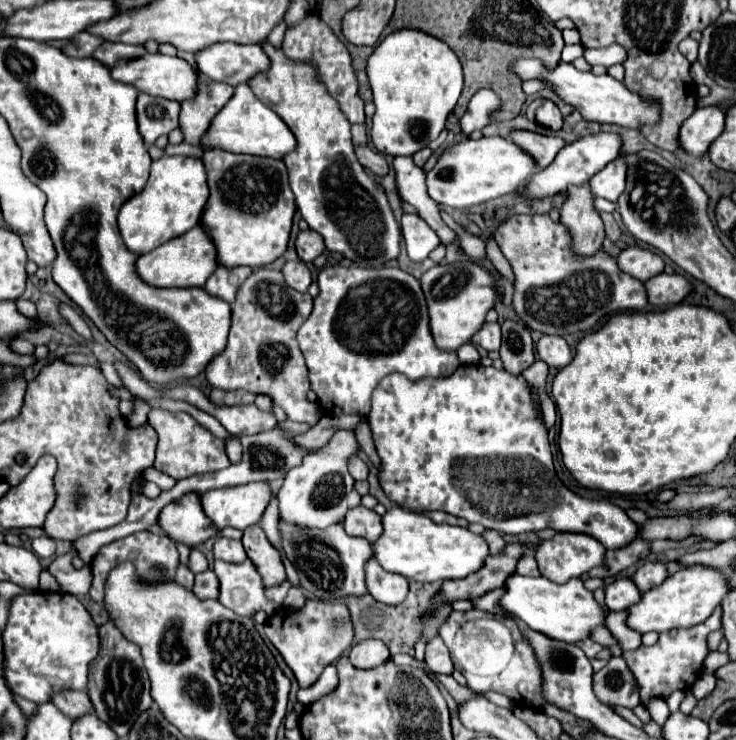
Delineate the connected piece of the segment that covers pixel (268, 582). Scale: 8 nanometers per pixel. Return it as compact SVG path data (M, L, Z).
M258 524L244 530L242 544L246 548L248 558L254 562L258 572L262 572L264 586L274 586L274 584L280 584L286 580L286 572L284 572L280 554L270 544L270 540L266 538L264 530Z

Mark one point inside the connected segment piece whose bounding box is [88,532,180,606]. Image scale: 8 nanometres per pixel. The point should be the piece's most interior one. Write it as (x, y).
(154, 556)

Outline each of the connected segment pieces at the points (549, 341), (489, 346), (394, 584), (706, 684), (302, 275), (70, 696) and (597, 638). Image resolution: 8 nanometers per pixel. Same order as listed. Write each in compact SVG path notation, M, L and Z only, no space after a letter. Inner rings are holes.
M542 336L540 342L536 344L536 352L540 360L544 360L548 366L554 368L564 368L574 358L570 346L562 336Z
M486 322L474 336L472 342L476 346L482 346L486 350L498 350L500 348L500 324Z
M374 556L366 562L366 586L368 592L384 604L400 604L408 594L408 580L386 572Z
M702 673L698 676L692 691L696 698L704 698L704 696L708 696L714 690L714 686L716 686L714 674Z
M294 260L294 262L286 262L282 266L282 274L284 280L290 288L296 288L298 292L306 292L310 282L312 282L312 274L308 270L308 266L302 260Z
M60 692L60 694L54 694L54 700L56 708L66 714L72 722L90 714L94 710L90 698L86 692Z
M605 627L596 628L596 630L594 630L594 636L592 636L592 640L594 640L594 642L598 642L598 644L601 644L603 647L619 645L608 629Z

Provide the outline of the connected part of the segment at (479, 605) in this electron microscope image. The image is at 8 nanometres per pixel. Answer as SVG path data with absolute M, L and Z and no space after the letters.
M504 586L502 588L494 588L494 590L490 590L490 592L474 598L472 604L474 604L476 610L484 610L484 612L492 612L492 614L502 614L506 618L514 618L514 616L506 614L506 610L500 606L500 598L502 598L504 592L506 592Z

